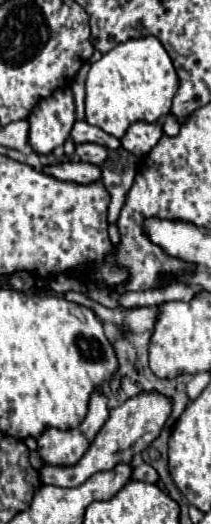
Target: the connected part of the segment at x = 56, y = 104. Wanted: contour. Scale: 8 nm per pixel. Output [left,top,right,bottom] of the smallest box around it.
[29,88,75,154]

